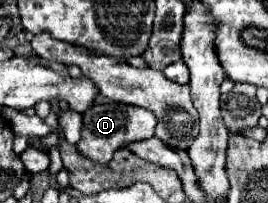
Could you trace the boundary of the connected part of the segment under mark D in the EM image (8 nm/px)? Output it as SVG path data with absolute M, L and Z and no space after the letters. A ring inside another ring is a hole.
M103 101L93 105L89 111L83 113L83 137L77 143L77 149L97 161L97 163L107 163L111 161L113 153L123 145L123 143L133 143L133 141L143 141L151 139L155 135L155 115L143 107L135 105L123 105L115 101ZM105 103L105 105L103 105Z

